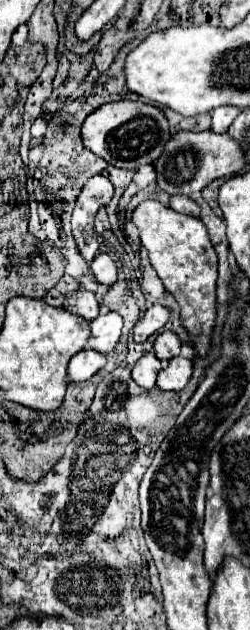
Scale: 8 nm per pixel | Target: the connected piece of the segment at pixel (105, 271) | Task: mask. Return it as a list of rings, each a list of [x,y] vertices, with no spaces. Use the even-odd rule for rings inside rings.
[[[100,253],[92,261],[92,271],[94,271],[94,279],[98,283],[102,283],[102,285],[114,285],[116,283],[116,265],[106,253]]]

